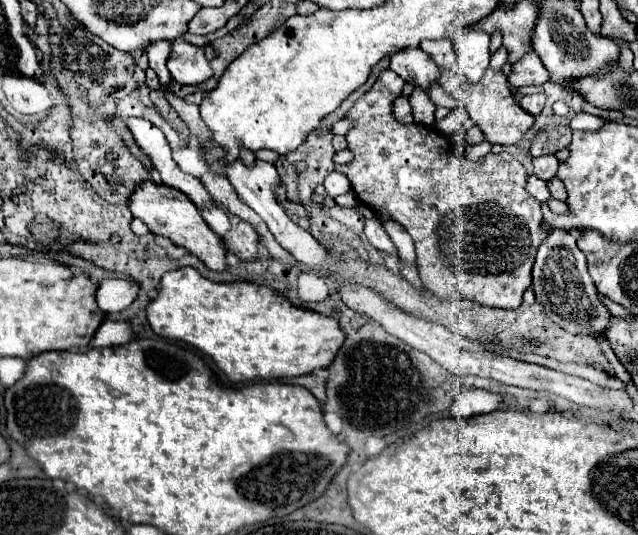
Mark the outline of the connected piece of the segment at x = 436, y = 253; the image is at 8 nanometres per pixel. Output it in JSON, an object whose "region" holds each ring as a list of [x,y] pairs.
{"region":[[[384,70],[372,90],[356,100],[348,112],[348,118],[354,120],[354,128],[346,134],[348,150],[354,154],[354,160],[336,166],[336,172],[348,176],[352,190],[362,204],[370,206],[374,212],[390,212],[392,220],[406,228],[416,246],[418,268],[428,266],[428,282],[434,282],[434,294],[448,300],[454,300],[456,294],[460,294],[492,308],[520,306],[524,290],[532,284],[536,250],[548,238],[540,224],[540,202],[524,188],[528,178],[524,166],[508,152],[490,152],[482,160],[470,162],[462,158],[460,148],[438,130],[422,124],[400,124],[392,114],[392,100],[402,94],[402,88],[404,80],[396,72]]]}

